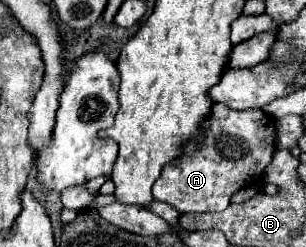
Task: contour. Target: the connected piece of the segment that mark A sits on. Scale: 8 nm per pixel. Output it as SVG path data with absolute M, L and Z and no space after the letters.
M215 104L207 122L207 138L199 148L187 148L185 156L165 166L153 184L153 196L185 212L221 212L229 206L231 196L263 178L263 170L271 162L275 150L275 122L263 110L231 110Z

